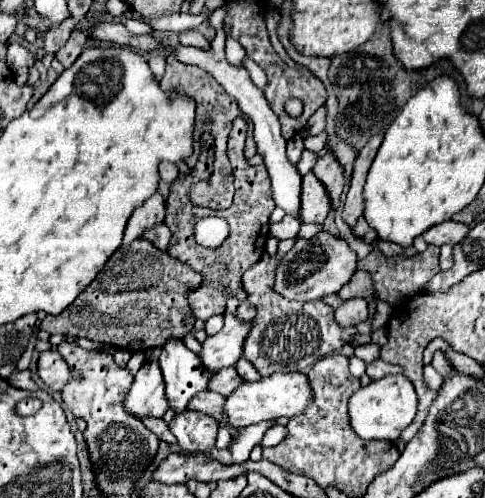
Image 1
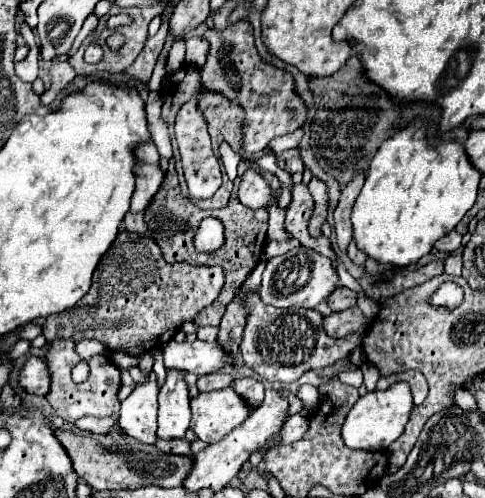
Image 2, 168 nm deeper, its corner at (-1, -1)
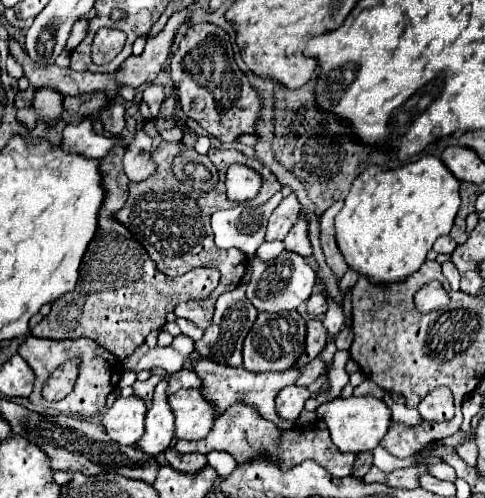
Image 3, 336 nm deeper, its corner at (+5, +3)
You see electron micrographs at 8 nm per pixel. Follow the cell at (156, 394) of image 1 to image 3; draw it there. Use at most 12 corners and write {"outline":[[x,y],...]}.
{"outline":[[117,397],[103,427],[119,445],[135,445],[145,433],[141,397]]}

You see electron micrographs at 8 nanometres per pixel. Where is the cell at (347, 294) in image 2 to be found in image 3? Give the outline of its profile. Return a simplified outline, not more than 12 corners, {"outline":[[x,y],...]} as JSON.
{"outline":[[313,293],[307,311],[315,317],[327,311],[325,295]]}

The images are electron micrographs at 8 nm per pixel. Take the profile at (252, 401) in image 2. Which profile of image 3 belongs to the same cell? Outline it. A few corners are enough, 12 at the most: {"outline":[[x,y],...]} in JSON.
{"outline":[[233,403],[201,441],[177,451],[227,451],[235,461],[277,453],[281,469],[305,459],[349,477],[323,421],[285,433],[253,405]]}

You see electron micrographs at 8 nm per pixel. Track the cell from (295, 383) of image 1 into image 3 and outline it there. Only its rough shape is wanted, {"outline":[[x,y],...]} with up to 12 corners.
{"outline":[[201,389],[169,395],[177,439],[205,439],[217,405]]}

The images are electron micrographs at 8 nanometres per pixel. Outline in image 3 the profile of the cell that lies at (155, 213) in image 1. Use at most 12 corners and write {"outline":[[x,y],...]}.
{"outline":[[137,131],[123,169],[133,183],[155,173],[151,139]]}

